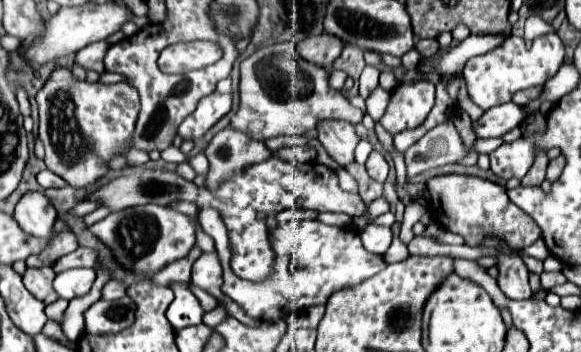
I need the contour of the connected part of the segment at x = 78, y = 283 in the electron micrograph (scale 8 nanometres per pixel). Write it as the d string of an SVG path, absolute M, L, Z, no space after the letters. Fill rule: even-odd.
M73 268L73 270L65 270L65 272L57 274L53 280L53 288L59 298L71 300L71 298L87 294L91 290L93 282L95 282L93 268Z

